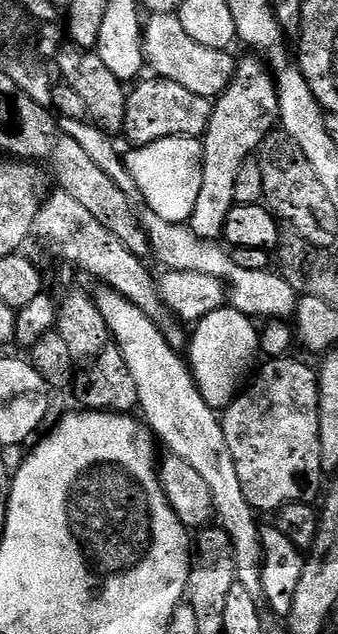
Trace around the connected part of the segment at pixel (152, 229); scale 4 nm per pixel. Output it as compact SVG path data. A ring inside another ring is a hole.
M147 210L139 213L140 224L148 235L151 255L157 256L165 269L174 272L197 272L208 274L226 282L228 304L242 314L253 318L288 318L295 313L298 294L286 282L279 271L242 270L234 266L231 255L219 243L198 238L188 224L175 224L158 218L158 214Z

